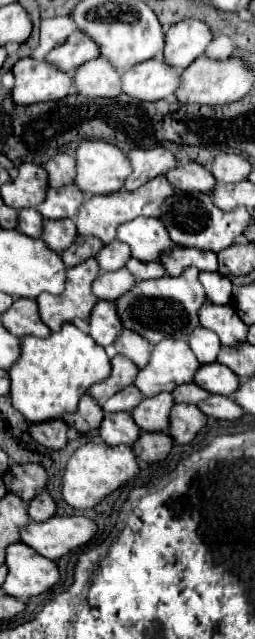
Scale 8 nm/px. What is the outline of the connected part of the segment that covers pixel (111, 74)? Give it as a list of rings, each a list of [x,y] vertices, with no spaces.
[[[102,56],[76,68],[74,90],[88,98],[112,98],[120,94],[120,74]]]

